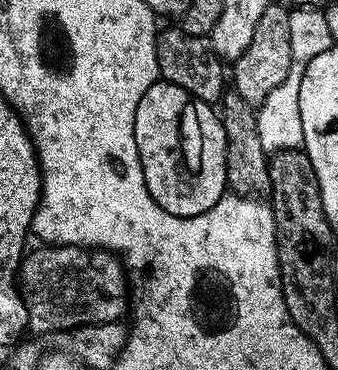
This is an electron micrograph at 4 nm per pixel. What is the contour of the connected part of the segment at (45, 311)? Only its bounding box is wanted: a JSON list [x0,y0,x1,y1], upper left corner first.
[17,245,129,332]

